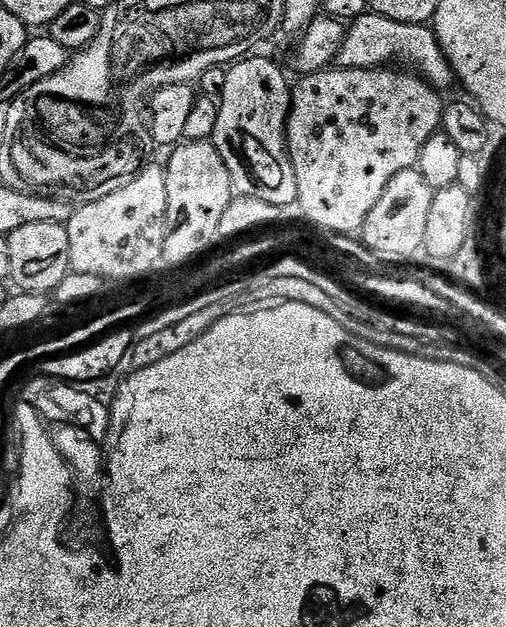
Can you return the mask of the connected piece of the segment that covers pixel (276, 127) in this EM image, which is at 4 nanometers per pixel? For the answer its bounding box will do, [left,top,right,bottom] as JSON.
[211,55,300,210]

